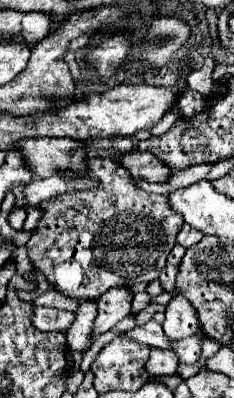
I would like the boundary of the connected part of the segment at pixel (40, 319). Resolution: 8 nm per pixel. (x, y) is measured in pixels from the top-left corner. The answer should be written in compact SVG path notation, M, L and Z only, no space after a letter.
M36 307L34 309L34 327L38 331L66 331L76 321L76 313L52 309L52 307Z

